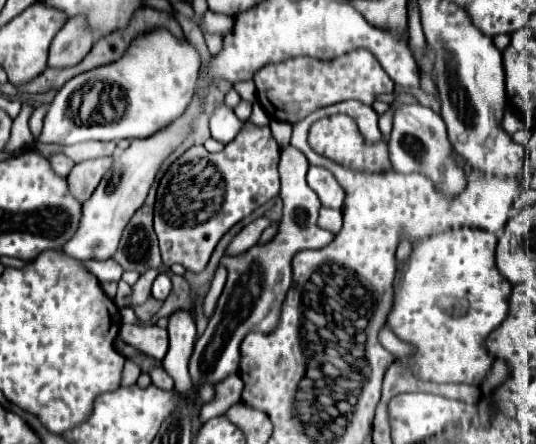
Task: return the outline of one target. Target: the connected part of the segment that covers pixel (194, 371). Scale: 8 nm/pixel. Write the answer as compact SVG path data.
M291 145L285 147L281 151L281 161L279 161L279 173L281 173L281 199L283 199L283 217L279 221L279 231L277 235L269 241L269 243L257 243L255 247L247 249L245 253L237 255L237 257L225 257L223 263L227 267L227 283L225 289L217 301L217 313L213 313L213 317L209 319L209 325L205 329L205 333L195 341L195 349L193 355L189 357L189 373L193 379L193 385L197 383L209 383L215 385L217 381L225 379L231 373L239 371L239 343L243 341L243 337L247 333L273 333L277 323L279 323L279 313L281 313L281 305L285 301L285 295L291 287L291 259L295 253L303 251L303 249L321 249L325 245L329 245L333 241L333 233L317 227L317 217L319 217L319 209L321 209L321 201L317 197L317 193L307 185L305 181L305 173L309 169L309 163L305 159L305 155L297 149L293 149Z

